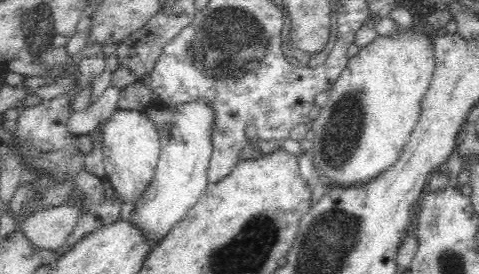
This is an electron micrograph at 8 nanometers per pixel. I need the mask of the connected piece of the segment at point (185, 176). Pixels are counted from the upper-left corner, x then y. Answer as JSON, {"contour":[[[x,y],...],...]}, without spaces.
{"contour":[[[204,103],[179,105],[179,109],[174,110],[162,110],[149,106],[145,109],[145,113],[157,129],[161,145],[160,157],[155,177],[151,180],[150,186],[143,192],[142,197],[136,201],[129,221],[132,222],[136,229],[140,230],[143,240],[153,249],[155,245],[167,237],[175,225],[183,221],[208,186],[208,164],[210,163],[213,150],[210,140],[214,117],[212,117],[212,109]]]}

